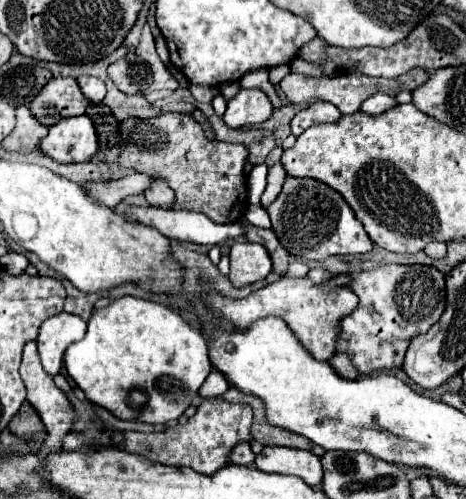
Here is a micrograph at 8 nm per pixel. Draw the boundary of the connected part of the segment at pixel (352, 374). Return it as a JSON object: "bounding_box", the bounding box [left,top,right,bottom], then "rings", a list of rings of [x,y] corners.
{"bounding_box":[330,354,360,380],"rings":[[[334,354],[334,356],[330,358],[330,364],[332,364],[332,366],[336,368],[336,372],[342,374],[344,378],[354,380],[354,378],[360,376],[360,372],[354,368],[354,364],[352,364],[352,360],[350,360],[350,354]]]}

